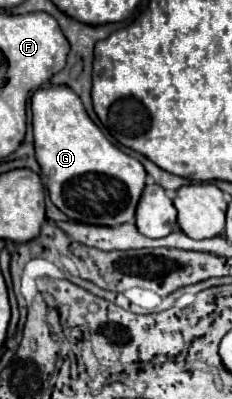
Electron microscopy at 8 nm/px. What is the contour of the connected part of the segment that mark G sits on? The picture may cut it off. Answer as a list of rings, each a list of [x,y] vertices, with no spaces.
[[[51,86],[39,88],[31,96],[31,112],[33,112],[33,136],[35,136],[35,158],[45,176],[45,186],[51,202],[69,218],[83,224],[97,226],[119,226],[125,222],[133,222],[135,206],[141,198],[147,172],[141,162],[133,156],[127,156],[117,146],[113,146],[97,124],[87,116],[79,96],[67,86]]]

